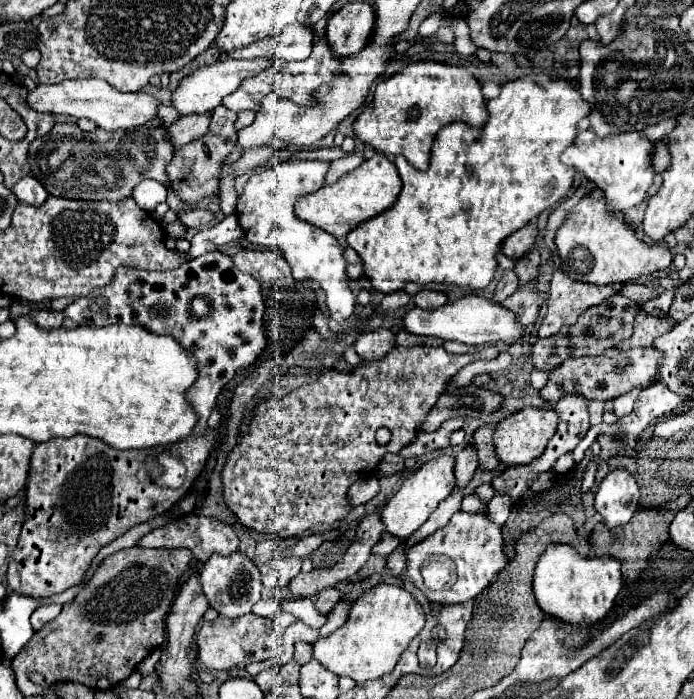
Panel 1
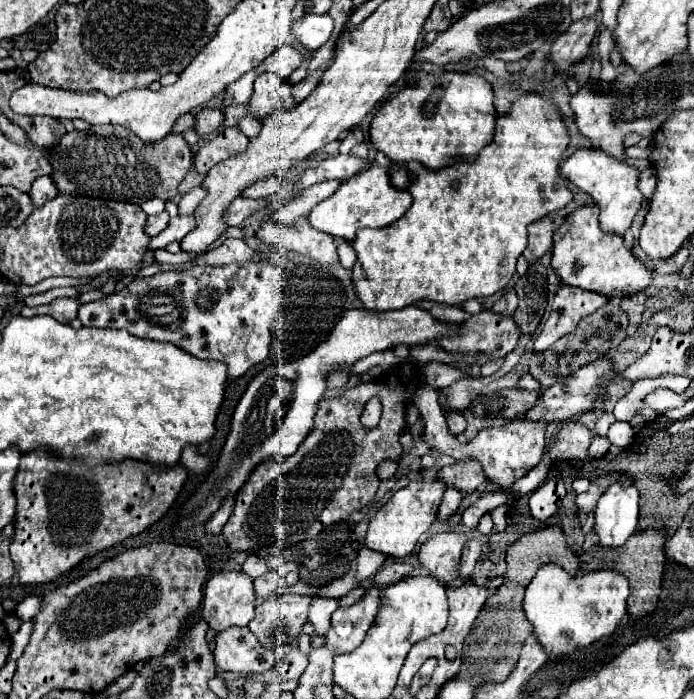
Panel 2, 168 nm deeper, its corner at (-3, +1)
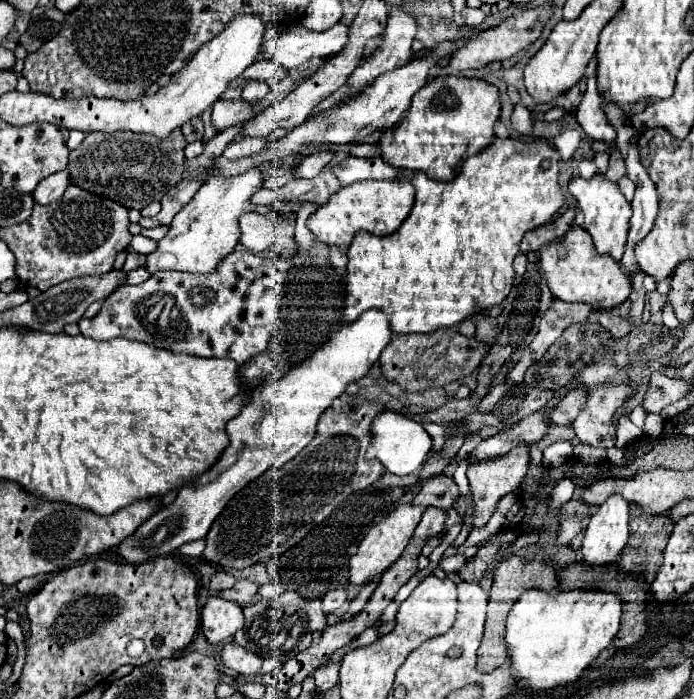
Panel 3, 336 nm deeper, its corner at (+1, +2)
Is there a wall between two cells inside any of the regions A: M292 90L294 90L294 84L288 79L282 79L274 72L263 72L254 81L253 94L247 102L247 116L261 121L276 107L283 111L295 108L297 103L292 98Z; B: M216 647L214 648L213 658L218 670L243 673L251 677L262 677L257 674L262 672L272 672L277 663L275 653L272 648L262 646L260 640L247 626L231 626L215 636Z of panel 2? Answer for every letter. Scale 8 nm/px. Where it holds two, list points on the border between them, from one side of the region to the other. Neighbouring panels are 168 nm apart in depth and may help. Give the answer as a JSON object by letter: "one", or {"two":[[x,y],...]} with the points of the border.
{"A":"one","B":"one"}

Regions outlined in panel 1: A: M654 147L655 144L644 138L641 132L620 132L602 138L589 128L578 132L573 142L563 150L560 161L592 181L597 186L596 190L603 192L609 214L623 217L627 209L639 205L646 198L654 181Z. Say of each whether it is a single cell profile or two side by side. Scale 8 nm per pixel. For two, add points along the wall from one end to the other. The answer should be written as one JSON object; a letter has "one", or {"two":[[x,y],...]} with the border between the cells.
{"A":"one"}

